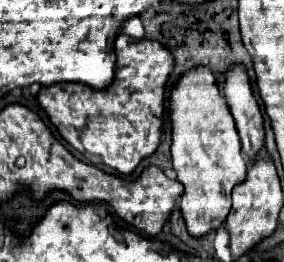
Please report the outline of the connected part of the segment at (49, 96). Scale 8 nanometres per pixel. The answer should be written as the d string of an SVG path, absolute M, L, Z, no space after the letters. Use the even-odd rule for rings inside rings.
M127 34L115 38L115 54L115 78L107 88L95 90L79 82L59 82L43 86L37 102L59 134L89 162L131 174L137 164L159 146L165 82L173 68L173 56L155 40L133 40Z

